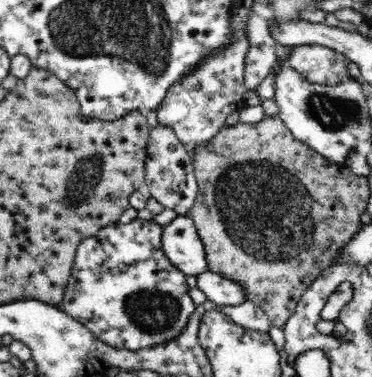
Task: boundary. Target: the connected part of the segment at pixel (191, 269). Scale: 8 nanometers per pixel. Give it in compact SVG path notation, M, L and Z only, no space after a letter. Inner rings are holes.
M177 216L163 227L162 249L185 276L197 277L208 271L204 244L191 217Z

